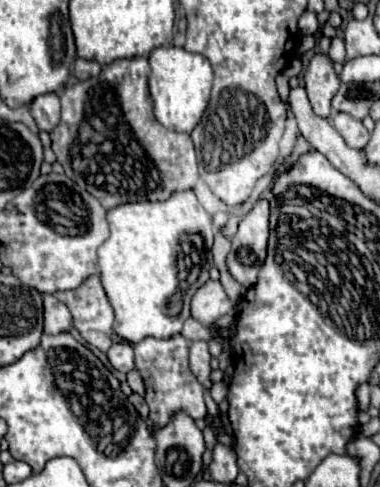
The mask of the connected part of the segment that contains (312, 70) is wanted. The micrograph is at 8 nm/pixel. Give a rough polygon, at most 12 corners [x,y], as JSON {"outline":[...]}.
{"outline":[[317,54],[305,74],[313,112],[331,116],[341,86],[333,62]]}

